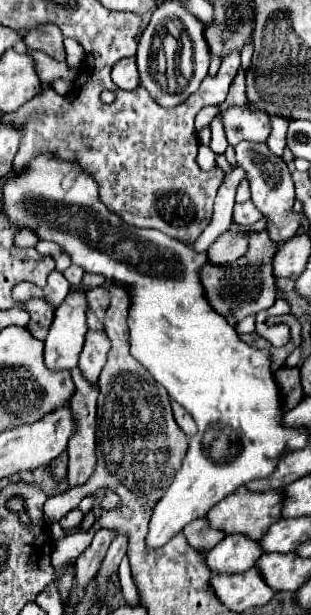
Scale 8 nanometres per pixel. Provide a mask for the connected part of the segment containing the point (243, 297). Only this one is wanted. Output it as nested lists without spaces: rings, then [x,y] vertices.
[[[265,230],[257,234],[249,234],[249,250],[245,258],[239,258],[239,262],[229,264],[229,266],[209,266],[205,264],[201,268],[201,280],[207,292],[207,298],[211,306],[221,312],[223,316],[235,316],[237,320],[243,320],[249,314],[257,314],[261,310],[267,310],[273,306],[277,288],[275,288],[275,278],[273,278],[273,254],[277,246],[269,242],[269,236]]]

